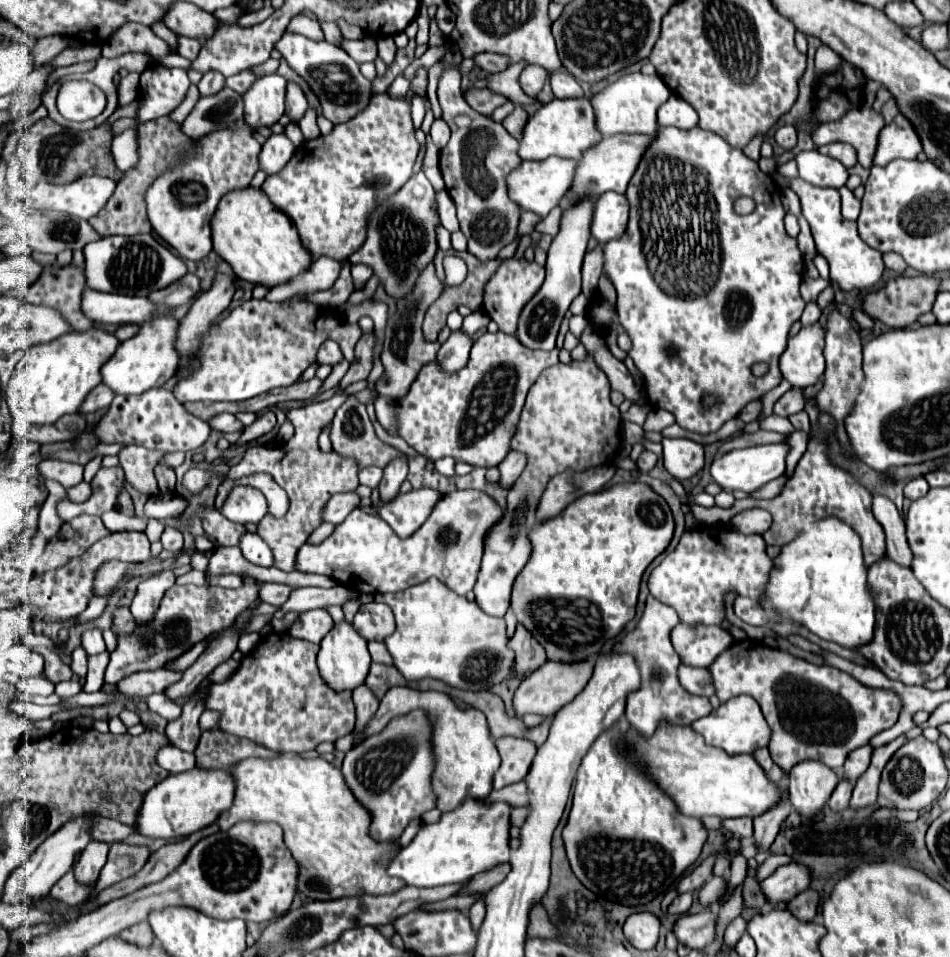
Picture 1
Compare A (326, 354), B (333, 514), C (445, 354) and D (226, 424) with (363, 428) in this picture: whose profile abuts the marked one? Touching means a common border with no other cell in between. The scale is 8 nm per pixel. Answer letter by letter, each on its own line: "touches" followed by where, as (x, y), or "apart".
A: apart
B: apart
C: apart
D: apart

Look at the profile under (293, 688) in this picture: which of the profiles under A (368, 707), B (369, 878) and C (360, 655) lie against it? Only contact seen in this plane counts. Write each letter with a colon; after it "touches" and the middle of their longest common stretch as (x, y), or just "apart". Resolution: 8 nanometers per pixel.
A: touches (355, 710)
B: touches (290, 753)
C: touches (324, 678)

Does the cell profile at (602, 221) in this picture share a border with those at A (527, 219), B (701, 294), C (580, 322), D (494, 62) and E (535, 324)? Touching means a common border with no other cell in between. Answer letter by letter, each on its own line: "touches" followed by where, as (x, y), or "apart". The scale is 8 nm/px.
A: apart
B: touches (627, 220)
C: apart
D: apart
E: touches (590, 221)

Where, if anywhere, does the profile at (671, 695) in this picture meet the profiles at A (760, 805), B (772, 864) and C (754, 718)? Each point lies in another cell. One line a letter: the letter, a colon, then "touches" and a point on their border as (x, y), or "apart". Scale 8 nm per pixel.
A: touches (657, 730)
B: apart
C: touches (700, 717)

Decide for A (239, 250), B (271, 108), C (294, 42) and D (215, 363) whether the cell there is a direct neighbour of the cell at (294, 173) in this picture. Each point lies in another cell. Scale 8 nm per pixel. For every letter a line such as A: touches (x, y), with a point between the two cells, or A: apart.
A: touches (290, 221)
B: apart
C: touches (356, 115)
D: touches (327, 256)

